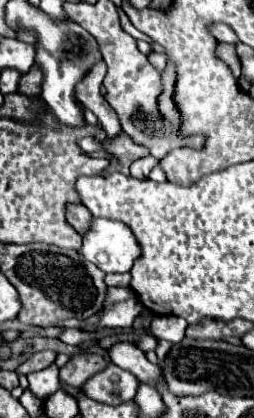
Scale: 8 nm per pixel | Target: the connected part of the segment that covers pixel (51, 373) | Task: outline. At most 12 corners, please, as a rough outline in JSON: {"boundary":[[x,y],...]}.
{"boundary":[[56,364],[28,374],[38,400],[60,390]]}

